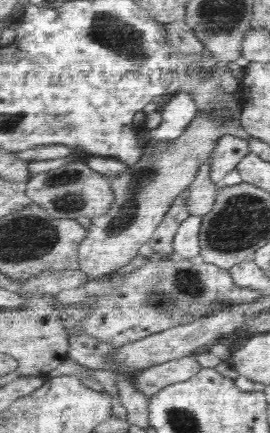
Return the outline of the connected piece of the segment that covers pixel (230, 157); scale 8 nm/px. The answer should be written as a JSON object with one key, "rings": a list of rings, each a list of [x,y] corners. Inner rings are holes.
{"rings":[[[232,135],[220,137],[208,155],[210,178],[213,183],[221,184],[223,177],[236,169],[238,163],[250,151],[248,140]]]}

